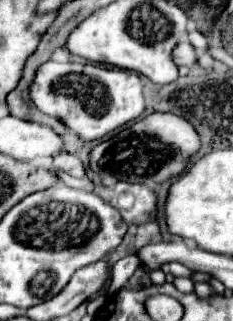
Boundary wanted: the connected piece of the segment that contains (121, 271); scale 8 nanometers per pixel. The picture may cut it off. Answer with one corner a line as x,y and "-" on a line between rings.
135,252
129,254
129,256
125,256
125,258
121,258
119,262
115,262
113,268
111,268
109,294
121,290
127,284
127,280
133,276
133,272
139,270
139,268
141,268
141,258

